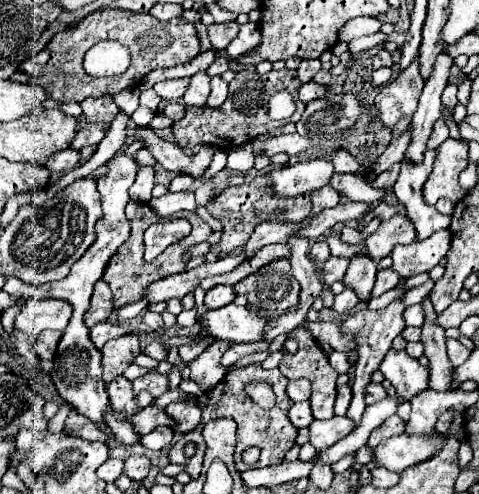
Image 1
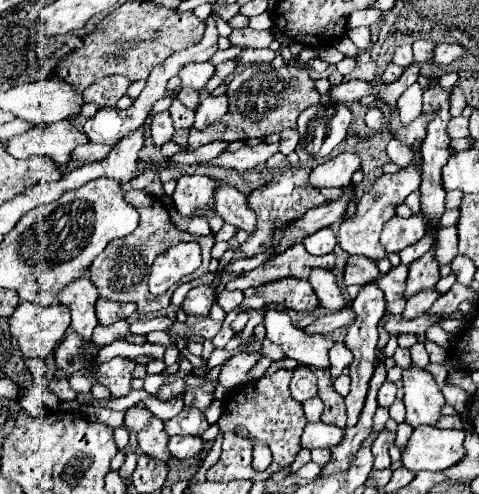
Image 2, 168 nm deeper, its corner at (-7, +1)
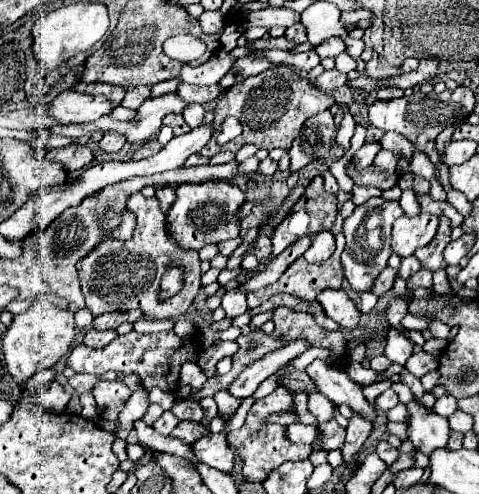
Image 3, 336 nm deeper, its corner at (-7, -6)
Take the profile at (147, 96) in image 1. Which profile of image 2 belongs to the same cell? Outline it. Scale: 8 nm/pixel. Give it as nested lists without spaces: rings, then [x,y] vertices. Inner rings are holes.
[[[182,88],[177,99],[191,110],[197,110],[199,106],[199,90],[192,88]]]

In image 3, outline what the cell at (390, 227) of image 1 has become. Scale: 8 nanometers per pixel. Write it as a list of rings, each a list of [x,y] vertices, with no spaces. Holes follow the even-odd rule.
[[[417,215],[417,217],[399,217],[393,225],[393,237],[391,237],[391,251],[399,257],[413,255],[415,249],[427,245],[435,231],[437,231],[439,219],[435,215]]]

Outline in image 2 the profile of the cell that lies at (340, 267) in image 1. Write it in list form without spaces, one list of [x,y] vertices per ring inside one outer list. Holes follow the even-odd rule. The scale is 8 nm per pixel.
[[[349,256],[347,268],[345,268],[345,284],[371,284],[381,278],[381,272],[377,268],[375,260],[367,260],[365,256]]]

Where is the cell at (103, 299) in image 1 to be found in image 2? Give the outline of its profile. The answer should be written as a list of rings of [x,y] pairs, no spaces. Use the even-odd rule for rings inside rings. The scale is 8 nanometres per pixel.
[[[99,298],[95,304],[95,314],[101,326],[109,326],[109,324],[115,324],[117,320],[125,320],[133,316],[135,310],[137,310],[135,304],[121,304],[121,302],[111,302],[103,298]]]

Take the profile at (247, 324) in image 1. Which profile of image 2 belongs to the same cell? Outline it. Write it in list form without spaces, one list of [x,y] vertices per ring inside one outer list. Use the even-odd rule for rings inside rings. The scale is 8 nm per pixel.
[[[269,308],[265,314],[265,326],[267,338],[279,344],[289,358],[317,370],[329,368],[327,352],[337,340],[343,340],[345,336],[345,328],[335,330],[327,336],[307,336],[303,330],[293,326],[291,318],[285,312],[277,312],[273,308]]]

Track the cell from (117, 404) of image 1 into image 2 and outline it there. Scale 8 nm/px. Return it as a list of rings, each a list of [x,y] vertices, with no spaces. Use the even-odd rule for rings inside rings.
[[[129,408],[125,414],[125,428],[133,430],[139,440],[139,450],[161,462],[171,462],[175,456],[169,452],[169,436],[163,430],[163,422],[155,418],[147,408]]]

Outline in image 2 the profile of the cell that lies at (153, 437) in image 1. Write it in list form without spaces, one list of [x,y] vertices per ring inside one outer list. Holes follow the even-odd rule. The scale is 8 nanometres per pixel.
[[[175,436],[169,440],[169,450],[179,460],[193,458],[205,448],[205,442],[207,440],[203,440],[199,436]]]

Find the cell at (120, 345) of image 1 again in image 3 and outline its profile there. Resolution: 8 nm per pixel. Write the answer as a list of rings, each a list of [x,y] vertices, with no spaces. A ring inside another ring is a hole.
[[[99,381],[93,387],[93,395],[103,419],[117,419],[125,401],[131,397],[131,389],[121,381]]]

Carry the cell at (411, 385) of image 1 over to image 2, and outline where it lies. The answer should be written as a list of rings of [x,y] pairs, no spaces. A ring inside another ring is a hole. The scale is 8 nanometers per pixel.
[[[411,366],[411,370],[403,370],[403,390],[403,402],[407,408],[405,422],[411,428],[437,426],[445,398],[439,392],[433,376],[423,368]]]

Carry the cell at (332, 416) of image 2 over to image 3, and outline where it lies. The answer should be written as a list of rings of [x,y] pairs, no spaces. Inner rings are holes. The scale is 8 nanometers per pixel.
[[[335,419],[319,425],[319,431],[323,435],[323,439],[321,439],[323,451],[331,451],[331,449],[341,449],[343,447],[343,443],[345,443],[345,429]]]

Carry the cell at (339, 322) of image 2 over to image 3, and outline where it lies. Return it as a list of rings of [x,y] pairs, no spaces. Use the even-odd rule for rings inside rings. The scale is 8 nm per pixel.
[[[295,339],[287,345],[281,347],[281,351],[271,351],[267,353],[263,359],[251,363],[229,387],[229,393],[237,399],[249,397],[255,393],[255,389],[269,377],[273,375],[277,369],[281,369],[285,363],[289,363],[291,359],[299,357],[303,351],[307,351],[311,347],[311,343],[307,343],[307,339]]]

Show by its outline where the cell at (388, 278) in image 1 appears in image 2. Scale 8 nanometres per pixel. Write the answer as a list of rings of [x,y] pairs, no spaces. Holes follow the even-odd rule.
[[[397,266],[391,272],[383,274],[381,280],[377,280],[377,286],[385,294],[387,310],[389,314],[401,314],[403,312],[403,294],[405,294],[405,282],[407,282],[407,266]]]

